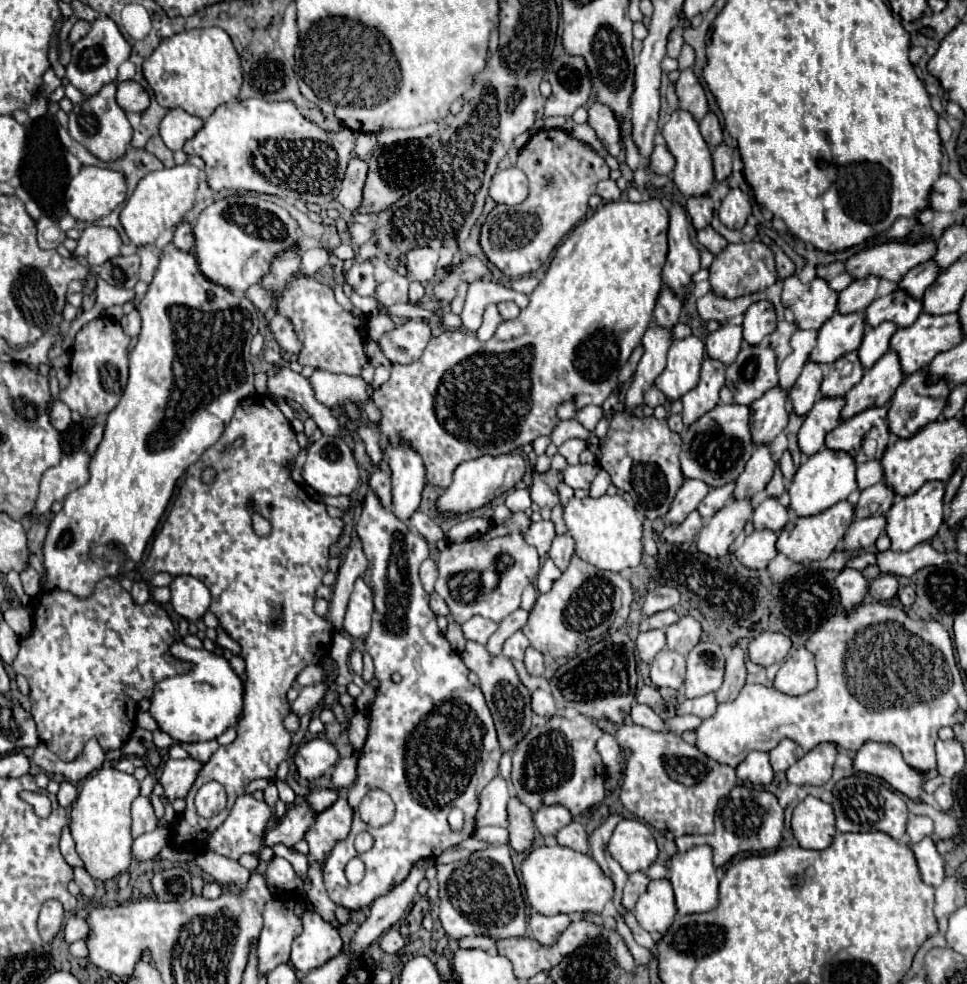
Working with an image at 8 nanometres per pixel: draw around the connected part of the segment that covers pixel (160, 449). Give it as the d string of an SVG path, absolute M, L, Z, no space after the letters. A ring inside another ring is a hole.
M173 242L163 250L163 256L161 256L161 262L159 262L159 268L157 268L157 274L153 278L153 282L149 284L149 290L145 294L145 298L137 304L137 310L141 312L141 320L143 320L143 328L141 328L141 334L139 334L139 340L131 352L131 358L129 358L129 382L125 386L125 392L119 400L119 404L109 412L109 418L107 418L107 424L105 424L105 436L101 440L101 444L97 446L97 452L93 454L93 460L91 460L91 466L89 466L89 472L91 472L91 478L85 486L73 490L65 502L63 502L63 510L59 514L53 516L51 524L49 524L49 530L47 530L47 538L45 538L45 546L43 546L43 566L45 566L45 584L41 586L41 592L47 590L65 590L65 592L71 592L73 596L77 598L89 598L93 594L93 588L95 584L105 578L105 576L119 576L121 574L121 568L125 566L125 560L129 558L129 568L133 568L143 552L145 552L145 546L149 542L149 538L153 536L153 530L155 526L159 524L167 504L169 504L169 498L175 490L175 482L177 478L183 476L183 472L193 464L197 462L197 458L201 458L201 454L221 438L225 426L231 422L233 418L233 410L235 406L255 394L255 386L253 386L253 366L251 366L251 360L249 360L249 344L251 344L251 338L257 334L257 324L259 324L259 318L257 318L257 308L251 304L251 300L247 298L237 298L233 296L227 288L207 280L199 266L197 266L197 260L189 254L189 252L181 252L173 246Z

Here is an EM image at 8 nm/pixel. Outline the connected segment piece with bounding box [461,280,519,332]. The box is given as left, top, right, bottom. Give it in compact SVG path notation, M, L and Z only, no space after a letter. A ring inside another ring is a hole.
M473 282L467 290L465 306L461 312L461 324L465 330L475 332L481 326L481 314L487 304L497 304L503 300L513 300L517 302L519 292L505 288L503 284L495 282Z

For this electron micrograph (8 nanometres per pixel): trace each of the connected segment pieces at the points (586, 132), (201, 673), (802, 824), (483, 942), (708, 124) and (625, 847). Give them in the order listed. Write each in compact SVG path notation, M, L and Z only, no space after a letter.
M567 118L567 124L565 124L563 128L565 128L565 130L569 130L575 138L579 138L579 140L583 140L583 142L591 144L591 146L593 146L601 156L609 156L607 148L601 144L601 140L597 138L595 130L593 130L589 124L575 124L571 118Z
M175 642L171 654L183 662L191 662L193 668L187 674L165 678L155 686L149 714L159 722L161 730L175 742L205 742L235 726L243 712L243 680L229 662L215 652L207 652L205 648L193 650L183 642Z
M807 796L795 806L791 828L801 848L825 850L835 836L835 814L831 804Z
M467 936L467 938L461 938L459 940L459 946L461 948L479 948L479 950L485 950L487 954L491 954L491 956L497 954L495 940L485 938L485 936Z
M707 112L707 114L705 114L705 118L699 122L699 128L701 128L701 134L703 134L705 142L707 142L711 148L715 148L715 146L721 144L723 134L721 134L719 120L717 120L717 116L715 116L713 112Z
M637 818L621 820L609 840L609 854L627 874L645 872L657 860L657 852L651 830Z

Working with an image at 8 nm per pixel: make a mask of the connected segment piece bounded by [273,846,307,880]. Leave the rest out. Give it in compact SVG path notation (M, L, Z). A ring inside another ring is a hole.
M273 846L273 852L277 856L281 856L281 858L285 858L285 860L289 860L291 866L293 866L293 870L295 870L295 874L301 880L307 878L307 856L305 854L295 854L289 848L285 848L285 846Z

